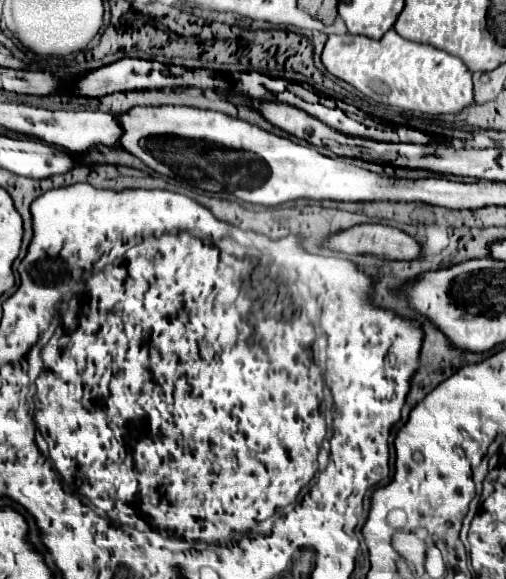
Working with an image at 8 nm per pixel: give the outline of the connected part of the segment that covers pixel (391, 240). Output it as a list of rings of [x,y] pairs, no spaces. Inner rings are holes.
[[[384,224],[354,226],[332,236],[328,246],[346,254],[370,254],[386,260],[416,260],[422,256],[422,244],[406,232]]]

